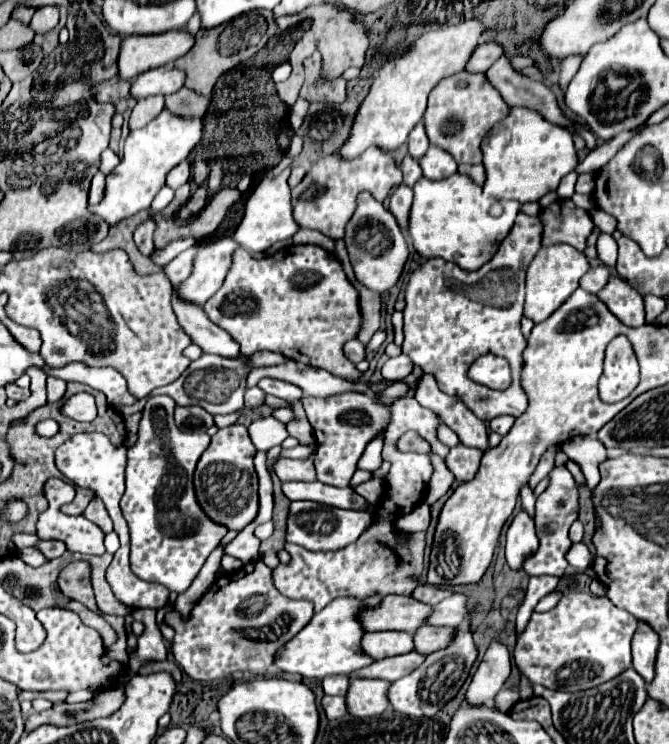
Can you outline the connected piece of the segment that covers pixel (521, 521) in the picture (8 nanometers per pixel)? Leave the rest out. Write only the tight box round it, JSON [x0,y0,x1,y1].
[505,510,537,570]

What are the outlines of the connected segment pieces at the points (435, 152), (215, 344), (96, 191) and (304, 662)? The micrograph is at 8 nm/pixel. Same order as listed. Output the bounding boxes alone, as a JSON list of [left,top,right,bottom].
[[419,146,457,180],[171,292,241,358],[89,172,105,204],[275,596,383,678]]

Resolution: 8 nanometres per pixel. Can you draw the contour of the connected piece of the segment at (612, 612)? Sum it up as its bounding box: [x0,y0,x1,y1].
[515,592,639,692]

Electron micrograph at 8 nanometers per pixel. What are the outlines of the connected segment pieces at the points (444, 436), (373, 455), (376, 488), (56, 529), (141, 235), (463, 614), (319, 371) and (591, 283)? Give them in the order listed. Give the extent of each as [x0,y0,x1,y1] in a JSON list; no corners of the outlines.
[[437,424,459,448],[357,438,381,470],[353,478,385,504],[37,508,105,554],[137,218,155,256],[427,594,469,626],[247,360,371,398],[581,264,609,294]]

